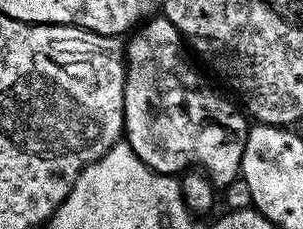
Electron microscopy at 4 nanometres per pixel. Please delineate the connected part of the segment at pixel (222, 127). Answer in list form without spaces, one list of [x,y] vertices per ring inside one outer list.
[[[154,16],[129,40],[125,46],[123,138],[135,156],[159,174],[177,176],[196,168],[204,171],[218,187],[229,186],[233,181],[236,183],[241,173],[250,119],[242,113],[236,101],[228,102],[223,95],[201,83],[196,68],[181,51],[183,39],[171,20]]]

